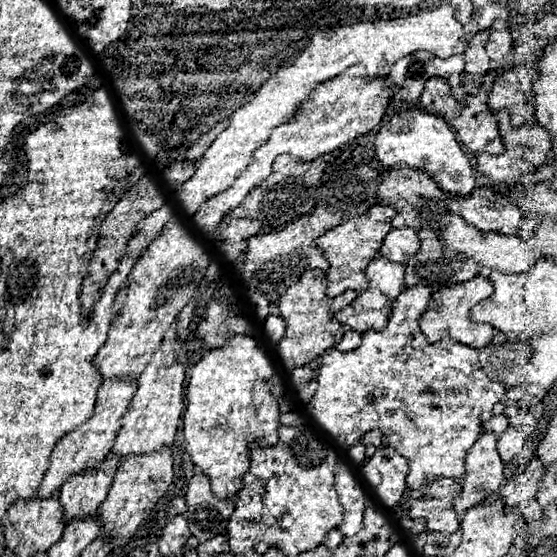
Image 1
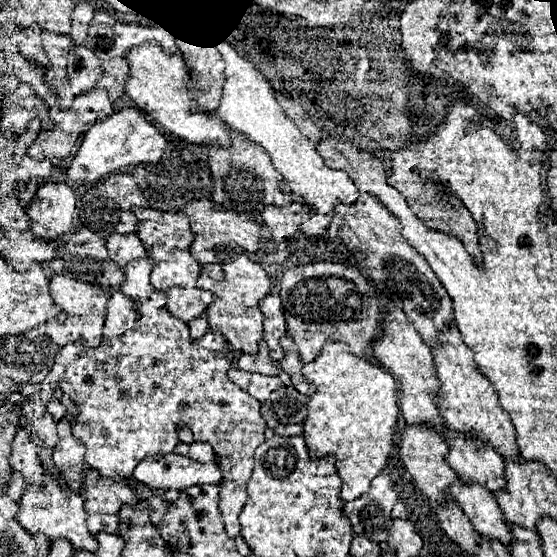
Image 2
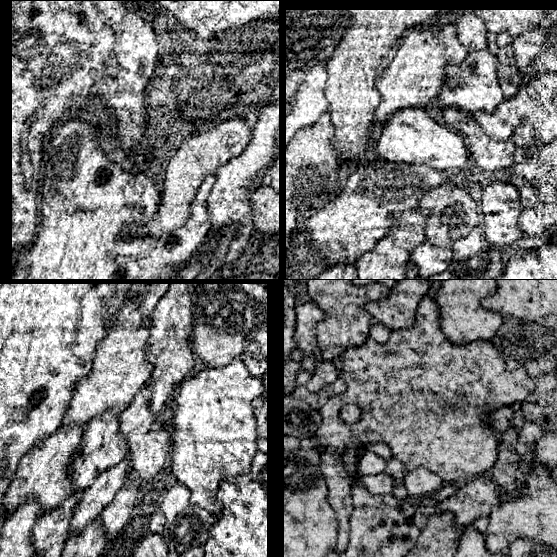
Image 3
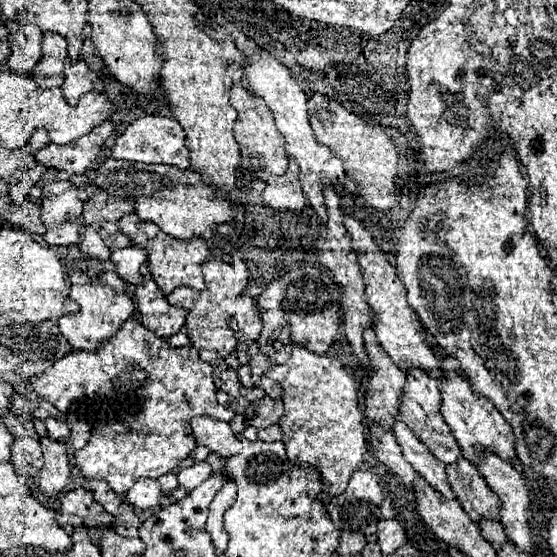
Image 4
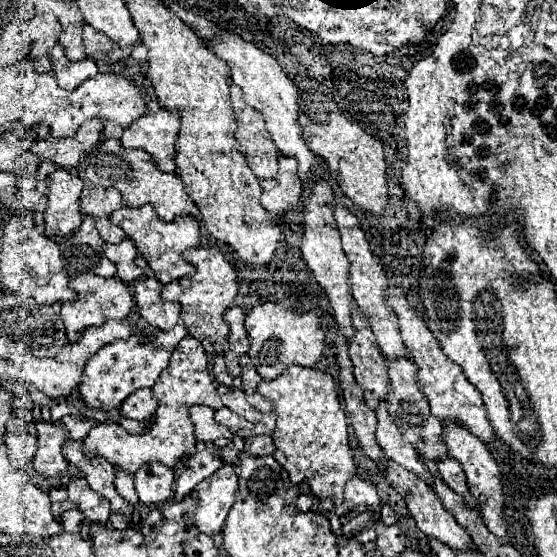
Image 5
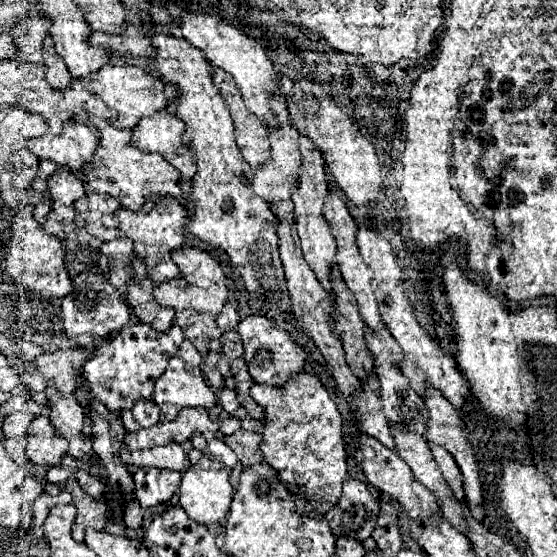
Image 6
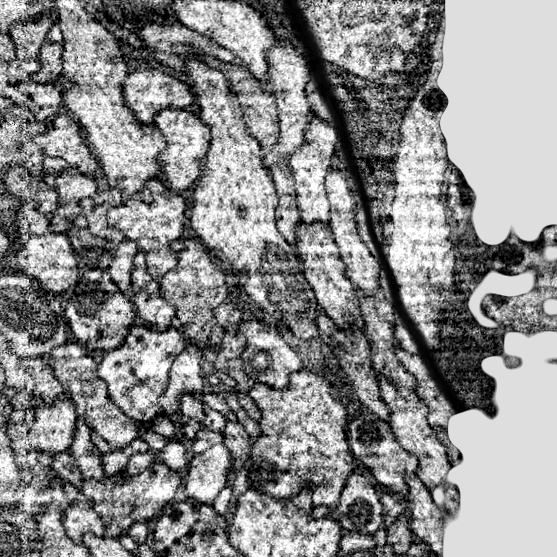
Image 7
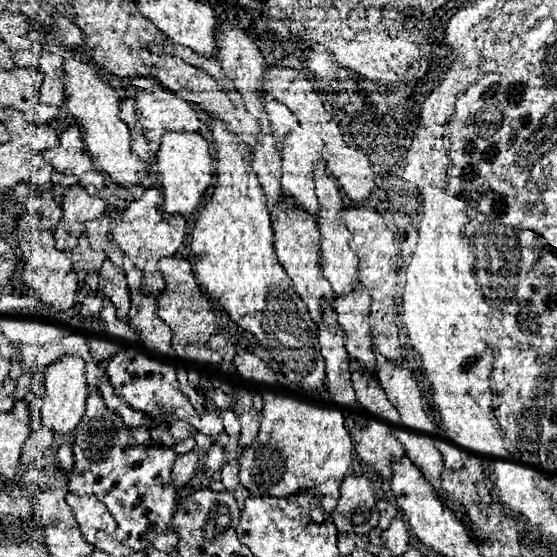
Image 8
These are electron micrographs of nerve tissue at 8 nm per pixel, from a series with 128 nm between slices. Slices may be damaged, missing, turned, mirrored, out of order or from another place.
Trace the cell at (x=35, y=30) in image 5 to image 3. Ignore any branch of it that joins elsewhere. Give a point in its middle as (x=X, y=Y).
(x=509, y=78)

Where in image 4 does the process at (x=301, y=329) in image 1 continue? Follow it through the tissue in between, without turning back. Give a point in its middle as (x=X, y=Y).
(x=225, y=295)

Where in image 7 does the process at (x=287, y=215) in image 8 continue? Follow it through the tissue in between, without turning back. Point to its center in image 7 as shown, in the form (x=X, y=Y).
(x=336, y=295)

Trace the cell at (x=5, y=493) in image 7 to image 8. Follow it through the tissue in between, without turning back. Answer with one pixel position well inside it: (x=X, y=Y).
(x=7, y=433)

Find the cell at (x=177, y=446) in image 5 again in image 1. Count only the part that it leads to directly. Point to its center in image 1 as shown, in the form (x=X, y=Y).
(x=427, y=398)

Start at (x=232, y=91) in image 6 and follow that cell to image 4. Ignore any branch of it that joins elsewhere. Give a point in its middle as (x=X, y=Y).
(x=263, y=150)

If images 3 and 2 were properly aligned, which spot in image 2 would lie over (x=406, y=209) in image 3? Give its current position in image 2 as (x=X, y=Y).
(x=145, y=206)

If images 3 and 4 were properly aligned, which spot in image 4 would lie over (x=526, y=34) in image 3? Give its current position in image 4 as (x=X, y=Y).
(x=37, y=34)

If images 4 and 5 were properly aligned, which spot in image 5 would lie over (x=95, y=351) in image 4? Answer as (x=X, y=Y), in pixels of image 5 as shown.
(x=95, y=342)

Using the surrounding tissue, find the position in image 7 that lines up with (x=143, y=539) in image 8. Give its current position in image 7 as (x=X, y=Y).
(x=132, y=544)

